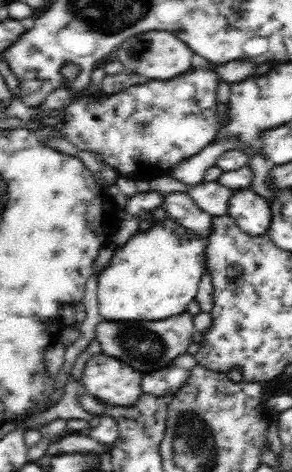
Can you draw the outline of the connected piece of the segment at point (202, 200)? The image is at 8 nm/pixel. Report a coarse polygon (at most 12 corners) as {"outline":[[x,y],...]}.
{"outline":[[217,181],[186,186],[186,193],[212,217],[227,214],[235,190]]}

